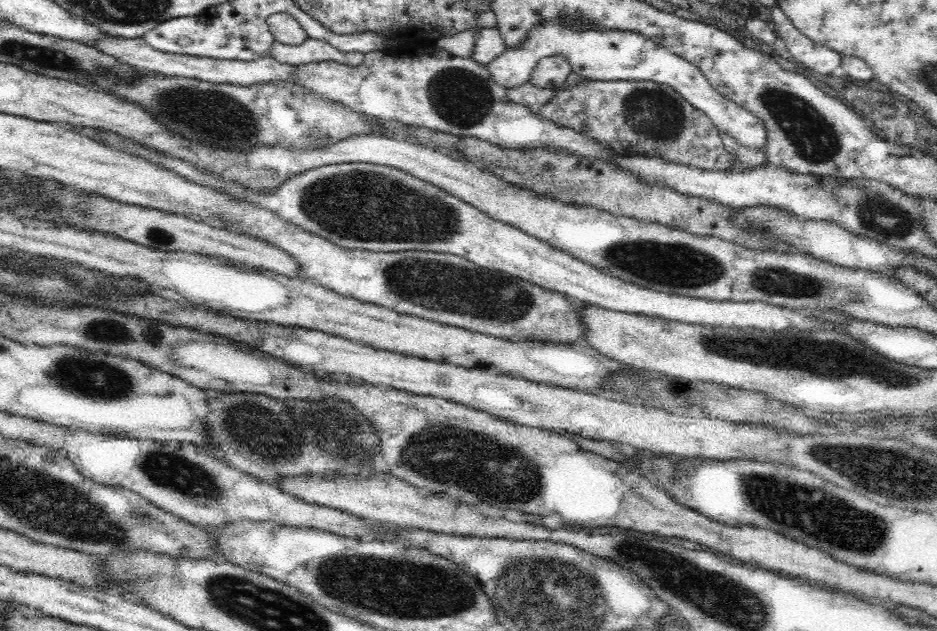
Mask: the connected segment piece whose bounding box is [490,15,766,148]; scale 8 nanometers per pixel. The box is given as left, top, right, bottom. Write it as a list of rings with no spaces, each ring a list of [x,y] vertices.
[[[561,15],[556,21],[549,21],[528,30],[524,40],[514,48],[507,49],[506,55],[492,63],[490,74],[496,83],[508,90],[526,82],[537,62],[552,54],[563,54],[576,74],[591,81],[652,80],[667,85],[680,93],[686,101],[701,110],[722,133],[727,132],[738,142],[750,148],[765,148],[764,125],[752,113],[738,107],[714,91],[708,79],[697,66],[672,54],[658,42],[638,32],[610,30],[608,28],[585,28],[585,24],[574,21],[568,15]]]

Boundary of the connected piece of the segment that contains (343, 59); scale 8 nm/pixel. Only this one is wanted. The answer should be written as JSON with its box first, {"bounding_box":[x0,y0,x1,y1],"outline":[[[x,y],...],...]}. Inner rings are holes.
{"bounding_box":[264,38,364,67],"outline":[[[307,38],[298,46],[272,42],[264,56],[272,57],[279,63],[298,67],[300,64],[334,61],[348,66],[358,66],[364,60],[363,52],[340,52],[332,45],[316,39]]]}

